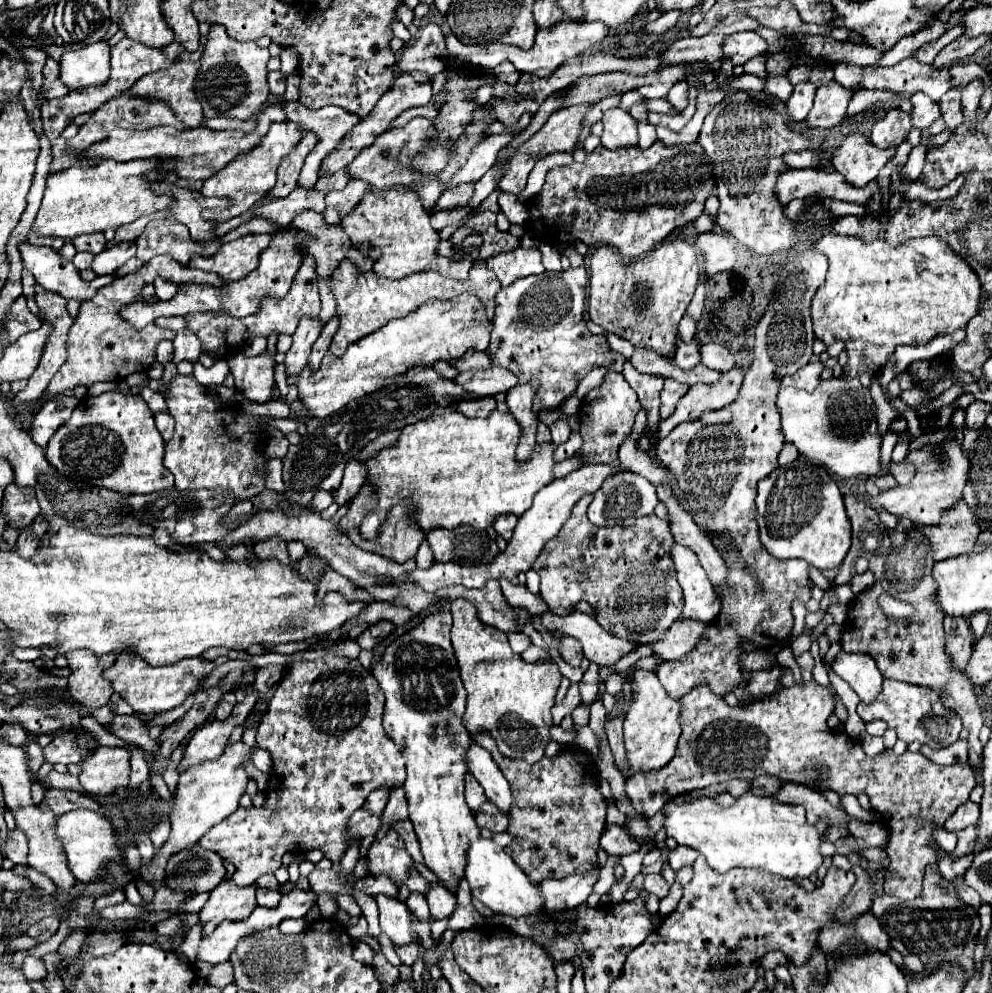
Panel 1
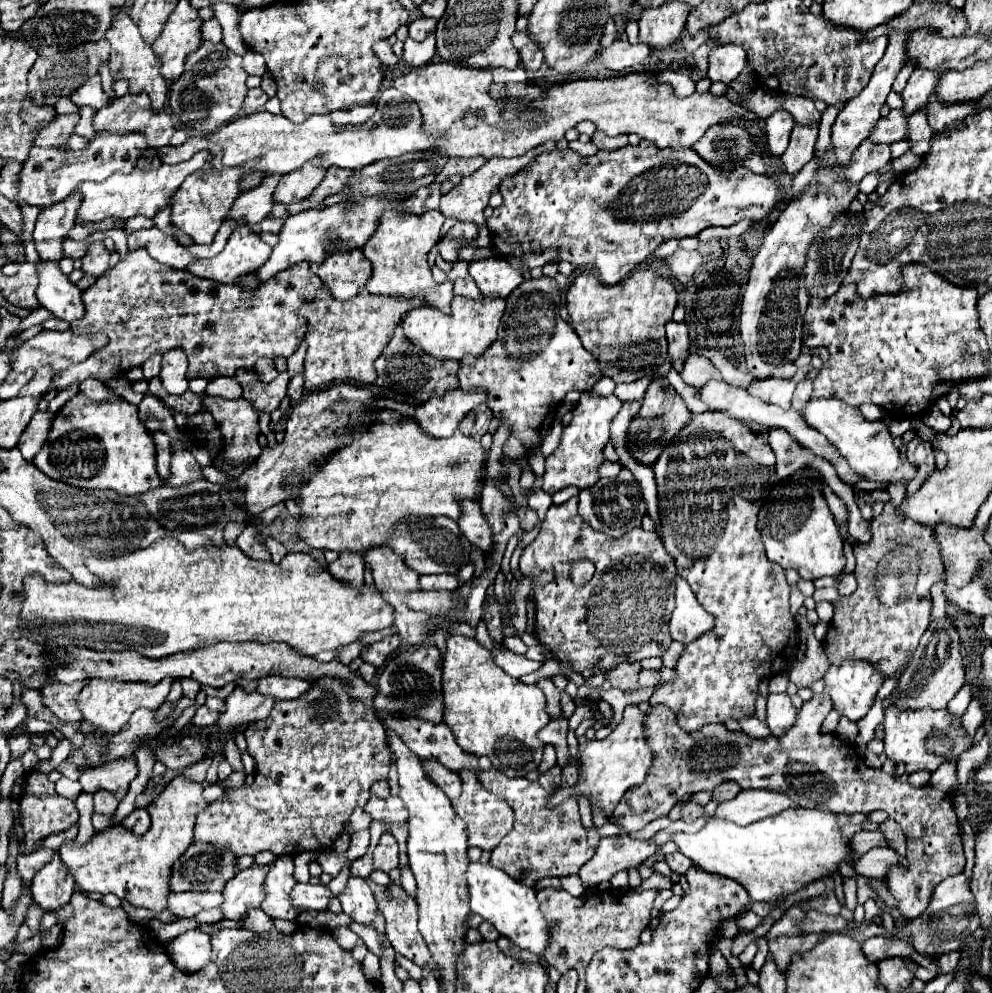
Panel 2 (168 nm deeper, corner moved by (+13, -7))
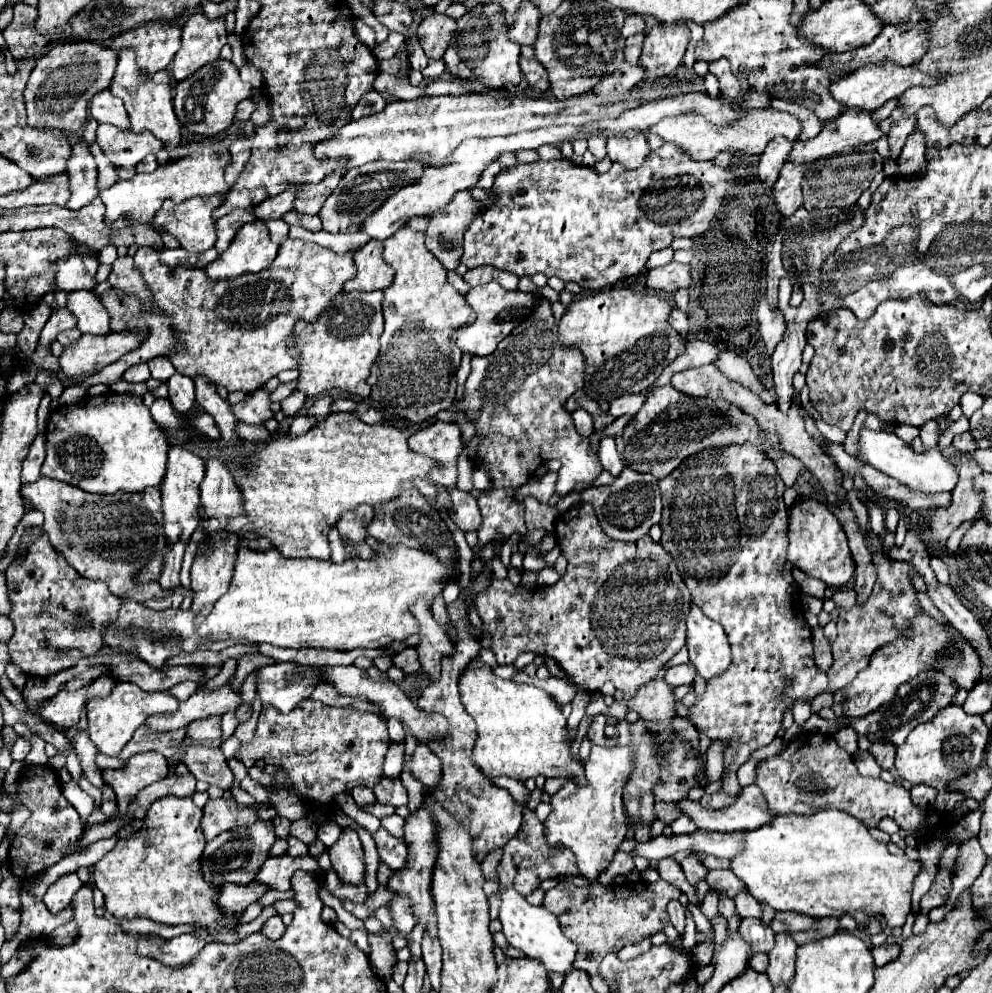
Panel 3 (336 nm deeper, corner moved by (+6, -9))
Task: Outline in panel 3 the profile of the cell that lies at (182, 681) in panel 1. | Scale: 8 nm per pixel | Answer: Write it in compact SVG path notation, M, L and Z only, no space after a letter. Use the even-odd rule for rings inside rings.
M123 682L115 686L113 694L107 698L93 698L87 704L87 718L89 718L89 738L97 746L101 754L107 756L119 756L123 746L133 738L133 732L143 724L143 720L151 714L157 712L175 712L177 710L177 700L171 698L167 692L143 692L137 684L133 682Z

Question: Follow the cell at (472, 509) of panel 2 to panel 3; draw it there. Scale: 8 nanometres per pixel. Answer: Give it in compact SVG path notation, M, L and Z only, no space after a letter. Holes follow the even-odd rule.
M451 488L449 490L451 496L451 510L449 510L449 518L463 530L463 532L471 532L479 528L481 522L481 514L479 514L479 506L475 496L471 496L471 492L463 492L459 488Z

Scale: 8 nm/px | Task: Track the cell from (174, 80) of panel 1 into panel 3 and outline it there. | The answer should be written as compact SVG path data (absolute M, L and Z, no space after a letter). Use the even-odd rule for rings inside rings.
M99 124L97 144L103 154L119 168L135 168L147 154L157 154L163 148L163 142L155 140L153 134L123 134L117 126Z

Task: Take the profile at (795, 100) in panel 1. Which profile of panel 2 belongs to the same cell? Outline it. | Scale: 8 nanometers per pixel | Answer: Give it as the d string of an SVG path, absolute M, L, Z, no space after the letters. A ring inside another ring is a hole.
M778 110L770 118L766 118L766 138L770 154L782 154L786 150L794 124L794 116L786 110Z

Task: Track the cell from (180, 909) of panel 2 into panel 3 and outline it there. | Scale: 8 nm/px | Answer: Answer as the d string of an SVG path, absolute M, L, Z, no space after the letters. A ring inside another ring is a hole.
M249 882L249 884L223 884L219 904L227 912L243 912L249 904L257 902L265 892L269 892L267 884L263 882Z

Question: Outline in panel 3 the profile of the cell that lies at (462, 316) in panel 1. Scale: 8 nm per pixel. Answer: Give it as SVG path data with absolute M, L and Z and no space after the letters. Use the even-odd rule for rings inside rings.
M489 282L483 286L475 286L471 288L471 292L467 294L467 302L469 306L477 312L477 320L471 326L463 326L459 330L455 330L453 334L453 342L469 354L477 354L477 356L489 356L493 354L493 350L497 348L497 344L507 338L521 320L525 320L535 304L537 304L537 296L531 292L521 292L521 290L505 290L503 286L499 286L497 282Z

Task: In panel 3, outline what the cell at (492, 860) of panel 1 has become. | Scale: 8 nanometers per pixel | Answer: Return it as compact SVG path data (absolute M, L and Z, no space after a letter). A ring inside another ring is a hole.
M507 890L499 896L501 896L499 920L501 920L501 926L503 926L501 930L507 942L513 948L519 948L529 958L541 960L547 972L559 972L559 974L571 972L575 954L577 954L577 946L567 936L563 936L557 918L551 912L547 912L547 908L543 906L531 906L521 894L515 894L515 890Z

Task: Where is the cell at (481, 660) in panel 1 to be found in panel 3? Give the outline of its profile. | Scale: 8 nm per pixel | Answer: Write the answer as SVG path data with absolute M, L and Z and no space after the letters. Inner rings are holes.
M479 658L467 666L459 680L461 702L477 722L479 738L473 748L473 762L491 778L509 776L525 782L543 774L545 778L573 778L583 786L583 764L573 760L567 744L567 718L547 692L535 686L519 686L501 680Z

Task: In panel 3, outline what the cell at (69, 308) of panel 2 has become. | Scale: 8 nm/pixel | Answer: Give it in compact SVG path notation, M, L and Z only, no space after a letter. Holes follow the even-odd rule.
M81 290L81 292L71 292L67 308L77 316L77 328L83 334L93 334L93 336L107 336L111 334L109 326L109 312L105 306L99 302L99 298L93 292Z

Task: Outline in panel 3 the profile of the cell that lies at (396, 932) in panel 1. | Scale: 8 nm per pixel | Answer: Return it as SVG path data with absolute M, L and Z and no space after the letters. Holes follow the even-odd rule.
M347 826L341 830L339 840L329 848L331 864L339 878L347 884L363 884L365 882L365 862L363 862L363 846L359 834Z

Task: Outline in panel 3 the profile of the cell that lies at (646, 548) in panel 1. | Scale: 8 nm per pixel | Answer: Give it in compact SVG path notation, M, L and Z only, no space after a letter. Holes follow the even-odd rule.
M577 504L561 514L555 524L555 536L569 560L567 572L557 584L537 586L529 592L513 585L508 578L494 579L491 590L475 598L475 608L483 620L483 630L491 636L497 664L513 664L519 654L533 652L557 660L569 682L589 694L599 692L605 682L613 682L623 698L629 700L643 682L655 678L667 660L685 646L685 618L691 610L689 590L671 554L659 542L653 542L649 534L639 542L615 542L599 526L591 504Z

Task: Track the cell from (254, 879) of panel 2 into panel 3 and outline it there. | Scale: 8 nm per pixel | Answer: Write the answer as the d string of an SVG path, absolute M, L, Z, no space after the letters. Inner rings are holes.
M283 854L283 856L273 856L263 864L263 868L257 874L257 880L269 884L275 890L289 890L291 878L297 870L315 874L317 880L325 876L325 872L319 868L317 860L311 854L301 858L291 858L289 854Z

